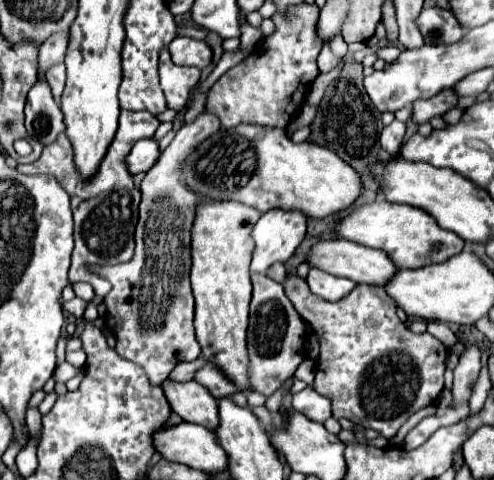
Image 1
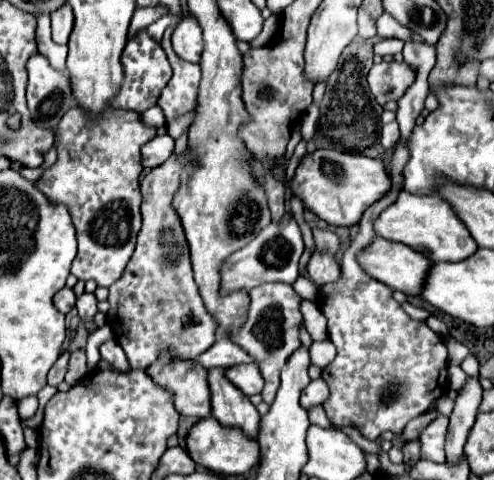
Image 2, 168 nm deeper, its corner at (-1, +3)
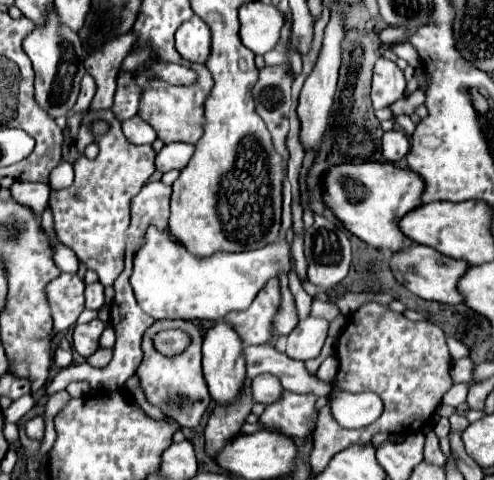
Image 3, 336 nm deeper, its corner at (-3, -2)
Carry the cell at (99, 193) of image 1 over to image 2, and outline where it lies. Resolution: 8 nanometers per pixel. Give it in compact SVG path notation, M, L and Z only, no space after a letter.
M72 107L62 121L58 123L58 159L54 165L46 167L40 179L36 181L38 189L54 203L68 205L68 211L72 215L72 223L76 227L76 239L78 239L78 255L72 263L72 275L76 275L82 281L94 279L100 287L110 287L124 271L126 263L130 261L134 247L136 247L136 235L140 231L140 185L138 177L142 173L140 165L140 147L150 141L156 135L156 129L146 125L136 111L128 109L112 109L104 113L104 117L90 121L82 109Z

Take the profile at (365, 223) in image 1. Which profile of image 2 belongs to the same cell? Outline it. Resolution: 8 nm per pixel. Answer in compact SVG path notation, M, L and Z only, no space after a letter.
M404 189L400 191L398 199L376 219L376 235L396 243L404 243L410 249L420 249L422 253L428 253L434 263L462 261L478 249L464 223L454 215L452 207L444 199L436 195L412 195Z

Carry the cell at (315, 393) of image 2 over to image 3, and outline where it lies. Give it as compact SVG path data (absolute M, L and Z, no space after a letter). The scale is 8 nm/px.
M246 346L246 368L248 376L256 378L264 372L274 374L280 378L282 386L290 392L298 394L316 394L316 396L328 396L330 386L316 376L308 374L304 368L304 362L292 360L286 354L278 352L274 346Z

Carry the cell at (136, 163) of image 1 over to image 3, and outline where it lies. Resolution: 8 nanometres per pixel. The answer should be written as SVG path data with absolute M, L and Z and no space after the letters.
M174 142L166 144L162 152L156 156L156 168L160 172L170 172L170 170L182 170L194 154L194 144L184 144L184 142Z

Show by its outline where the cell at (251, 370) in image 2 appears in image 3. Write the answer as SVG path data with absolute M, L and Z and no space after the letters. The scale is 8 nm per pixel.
M260 374L260 376L256 376L252 380L252 392L254 392L256 402L270 404L270 402L278 402L278 398L284 392L284 388L278 382L278 378L274 378L270 374Z

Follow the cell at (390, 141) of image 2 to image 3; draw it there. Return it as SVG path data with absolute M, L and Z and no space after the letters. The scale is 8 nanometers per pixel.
M390 130L390 132L384 132L384 138L382 138L382 154L388 162L398 162L400 158L404 158L410 150L410 140L400 134L400 130Z

